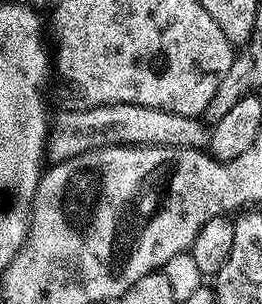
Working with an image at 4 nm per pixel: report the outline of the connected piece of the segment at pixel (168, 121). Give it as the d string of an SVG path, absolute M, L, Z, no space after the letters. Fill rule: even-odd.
M125 103L78 108L54 118L46 143L48 162L68 161L103 145L178 145L203 151L211 144L210 128L199 117Z

